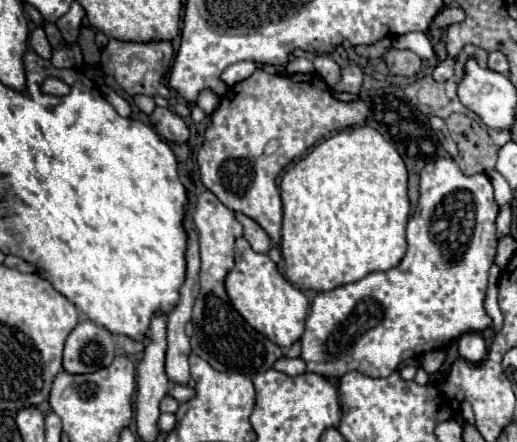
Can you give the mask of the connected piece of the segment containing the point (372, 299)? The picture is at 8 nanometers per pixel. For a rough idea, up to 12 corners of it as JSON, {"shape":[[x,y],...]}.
{"shape":[[423,167],[409,247],[319,293],[307,373],[389,377],[493,325],[489,177]]}

